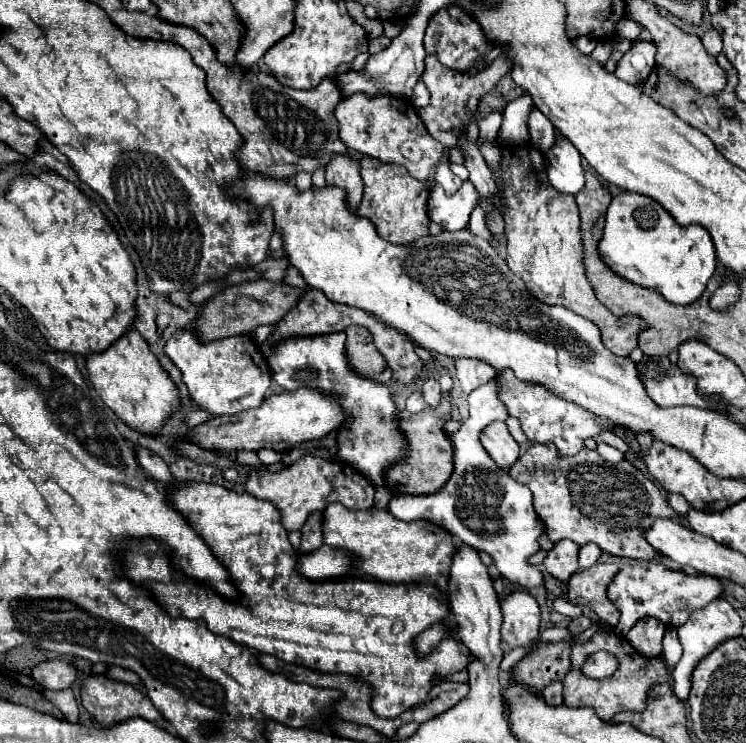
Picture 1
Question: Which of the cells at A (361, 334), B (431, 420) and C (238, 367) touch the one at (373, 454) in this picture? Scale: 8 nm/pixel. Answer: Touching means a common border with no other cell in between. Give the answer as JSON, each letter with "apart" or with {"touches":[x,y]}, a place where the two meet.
{"A":{"touches":[348,362]},"B":{"touches":[393,461]},"C":{"touches":[268,365]}}

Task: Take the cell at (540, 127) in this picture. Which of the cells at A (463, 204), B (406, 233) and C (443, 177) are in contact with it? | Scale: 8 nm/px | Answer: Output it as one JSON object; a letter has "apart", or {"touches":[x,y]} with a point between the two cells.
{"A":"apart","B":"apart","C":"apart"}

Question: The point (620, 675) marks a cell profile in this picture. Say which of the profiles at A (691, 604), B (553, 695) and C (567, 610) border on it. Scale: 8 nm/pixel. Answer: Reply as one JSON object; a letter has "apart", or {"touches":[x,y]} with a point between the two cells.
{"A":{"touches":[618,634]},"B":{"touches":[563,690]},"C":"apart"}

